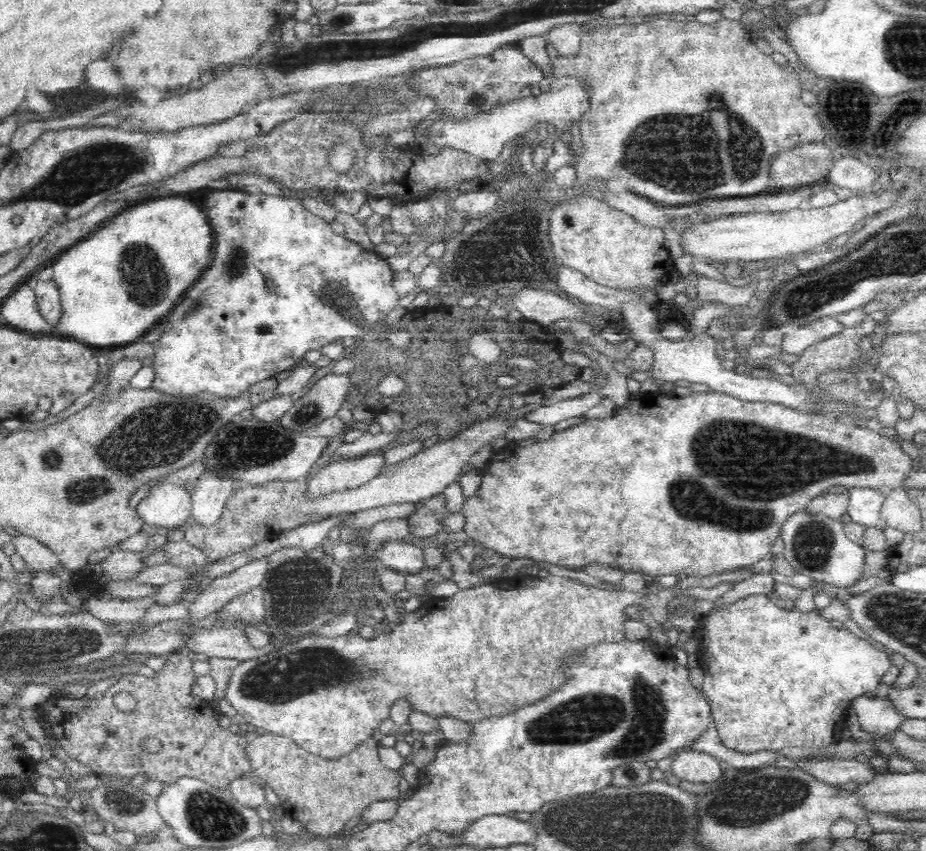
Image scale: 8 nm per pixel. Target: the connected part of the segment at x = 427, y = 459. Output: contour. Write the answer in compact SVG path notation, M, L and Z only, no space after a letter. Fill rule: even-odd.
M484 420L482 427L470 427L453 438L431 441L421 451L399 463L390 465L378 478L355 489L337 490L315 496L311 494L307 477L296 480L271 480L260 484L240 484L226 501L220 518L214 524L190 521L185 527L188 543L204 552L210 562L252 549L260 542L276 540L282 533L315 525L330 517L378 509L379 506L403 502L420 502L443 493L460 478L462 468L468 465L480 449L491 440L502 437L513 421Z

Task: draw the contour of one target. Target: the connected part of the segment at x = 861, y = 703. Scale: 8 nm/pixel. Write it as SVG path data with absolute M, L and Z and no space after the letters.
M871 695L855 698L852 707L858 716L860 730L872 734L874 738L900 730L905 720L902 715L896 715L898 712L884 699L876 699Z

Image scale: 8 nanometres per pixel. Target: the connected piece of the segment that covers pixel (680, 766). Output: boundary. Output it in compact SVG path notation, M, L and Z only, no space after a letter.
M682 750L674 755L671 771L681 781L711 784L722 776L720 761L694 750Z

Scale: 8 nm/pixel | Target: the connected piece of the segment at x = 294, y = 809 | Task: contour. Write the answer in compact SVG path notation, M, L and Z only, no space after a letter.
M264 733L252 735L244 748L244 757L248 759L250 774L266 782L274 794L279 798L279 804L286 815L299 820L308 832L332 835L342 831L348 820L362 815L363 812L376 801L399 800L403 795L398 790L400 771L386 768L379 759L381 744L375 739L365 738L348 754L337 759L325 759L304 750L295 740L283 735Z

